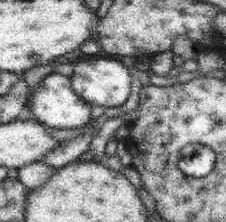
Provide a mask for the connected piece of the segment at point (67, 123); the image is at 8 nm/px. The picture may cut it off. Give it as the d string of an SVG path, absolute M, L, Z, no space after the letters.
M63 74L43 78L28 106L32 116L50 128L80 130L92 119L92 105L74 92L71 80Z

